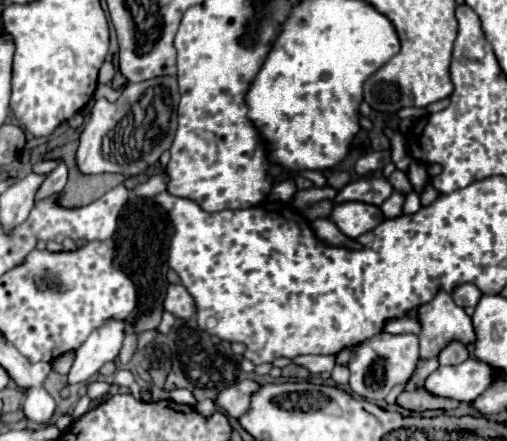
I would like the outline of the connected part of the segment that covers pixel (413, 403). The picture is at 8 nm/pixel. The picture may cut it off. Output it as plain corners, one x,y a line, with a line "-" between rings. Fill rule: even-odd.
418,386
414,392
402,392
396,400
398,406
410,410
410,412
424,412
424,410
454,410
460,404
456,400
442,400
438,396
430,396
428,392
422,392
422,386

